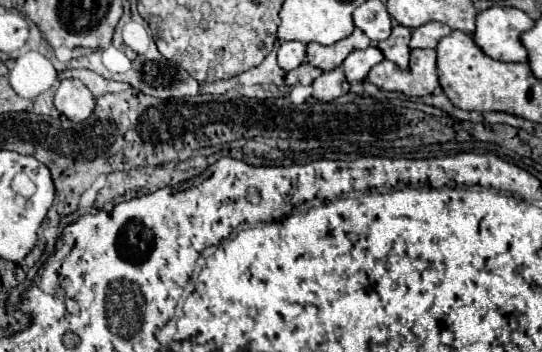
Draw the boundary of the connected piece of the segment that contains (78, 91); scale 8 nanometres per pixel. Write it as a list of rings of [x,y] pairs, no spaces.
[[[62,80],[54,96],[54,106],[68,120],[82,122],[94,110],[94,96],[80,80]]]

